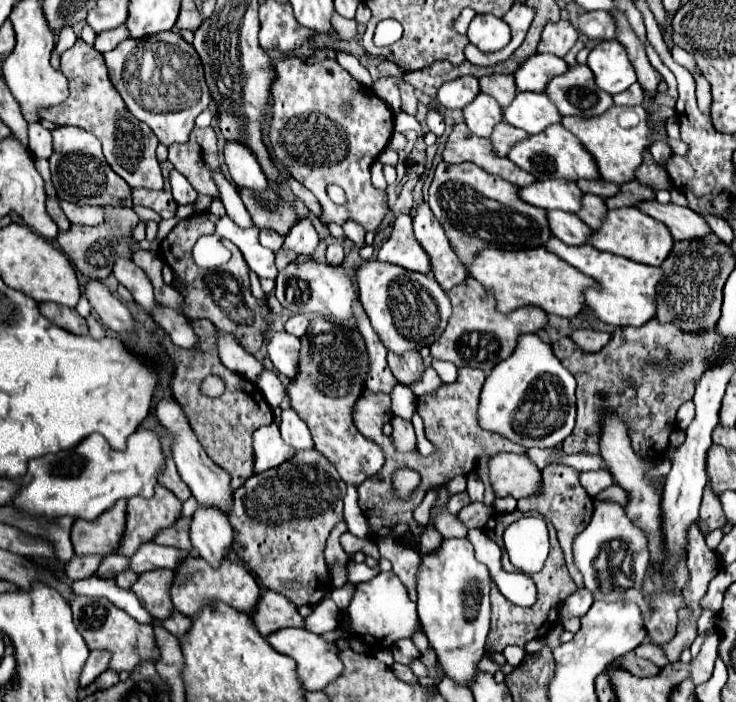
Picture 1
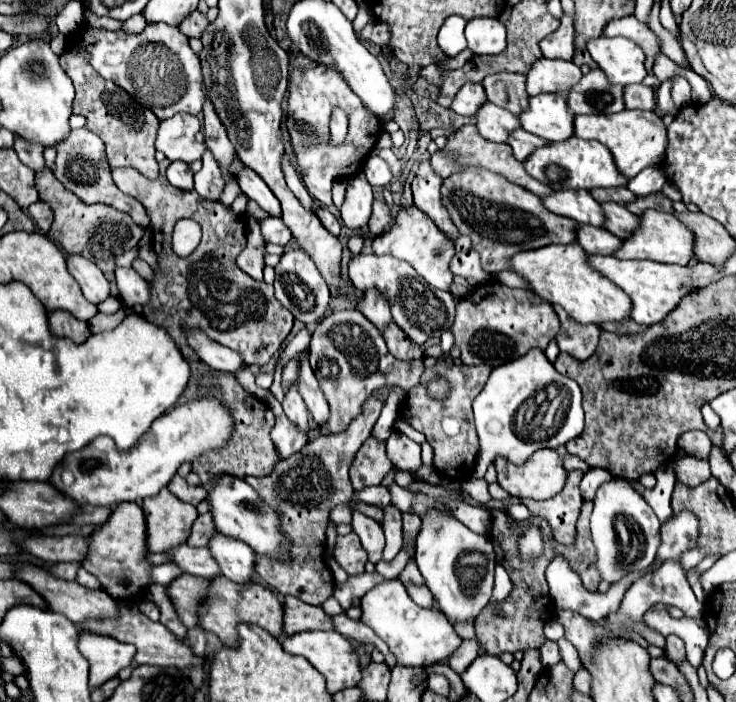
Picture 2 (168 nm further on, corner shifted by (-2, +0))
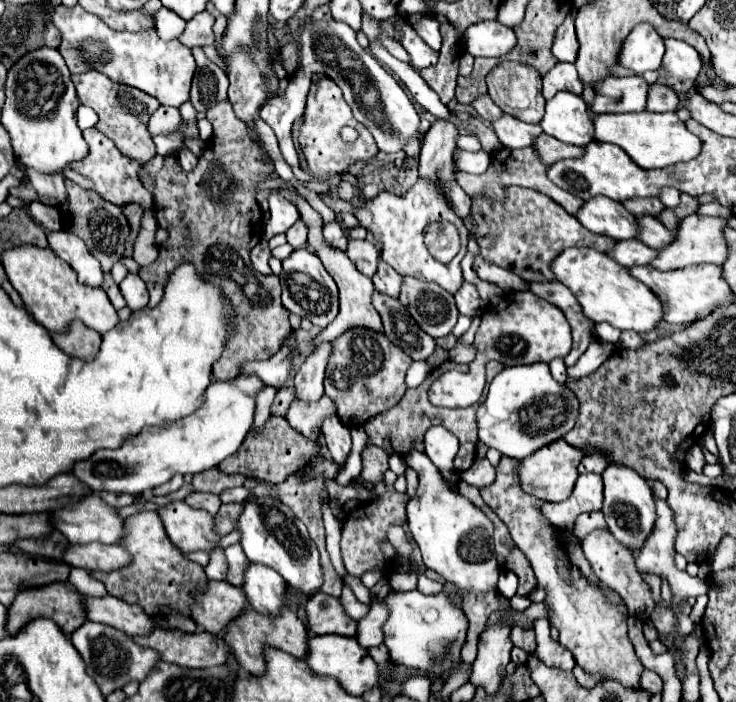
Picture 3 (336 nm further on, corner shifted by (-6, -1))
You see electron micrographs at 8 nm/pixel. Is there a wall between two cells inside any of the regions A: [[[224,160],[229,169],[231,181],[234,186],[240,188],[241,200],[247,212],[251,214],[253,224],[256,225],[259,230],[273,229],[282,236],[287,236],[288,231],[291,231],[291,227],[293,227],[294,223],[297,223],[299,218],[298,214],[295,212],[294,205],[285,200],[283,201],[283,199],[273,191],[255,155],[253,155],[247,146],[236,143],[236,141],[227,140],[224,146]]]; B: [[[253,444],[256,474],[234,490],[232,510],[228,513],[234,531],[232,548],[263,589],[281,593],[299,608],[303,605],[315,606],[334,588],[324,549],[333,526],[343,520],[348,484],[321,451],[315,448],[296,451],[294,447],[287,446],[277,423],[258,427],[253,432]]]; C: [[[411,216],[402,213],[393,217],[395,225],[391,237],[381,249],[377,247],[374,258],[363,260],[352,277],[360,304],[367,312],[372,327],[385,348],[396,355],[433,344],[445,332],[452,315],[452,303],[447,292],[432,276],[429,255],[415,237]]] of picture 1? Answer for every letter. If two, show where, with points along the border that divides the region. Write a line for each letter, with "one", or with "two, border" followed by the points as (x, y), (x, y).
A: two, border (270, 187), (262, 191), (240, 188)
B: two, border (296, 451), (276, 466), (256, 473)
C: two, border (374, 257), (379, 260), (399, 264), (410, 270), (431, 275)

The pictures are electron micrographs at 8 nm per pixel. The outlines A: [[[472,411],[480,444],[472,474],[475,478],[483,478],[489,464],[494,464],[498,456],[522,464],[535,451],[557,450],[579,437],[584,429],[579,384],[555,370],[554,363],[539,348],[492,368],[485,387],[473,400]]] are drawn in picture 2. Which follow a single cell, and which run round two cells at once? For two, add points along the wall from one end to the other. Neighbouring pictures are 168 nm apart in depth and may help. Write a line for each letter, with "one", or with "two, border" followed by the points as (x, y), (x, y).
A: one

